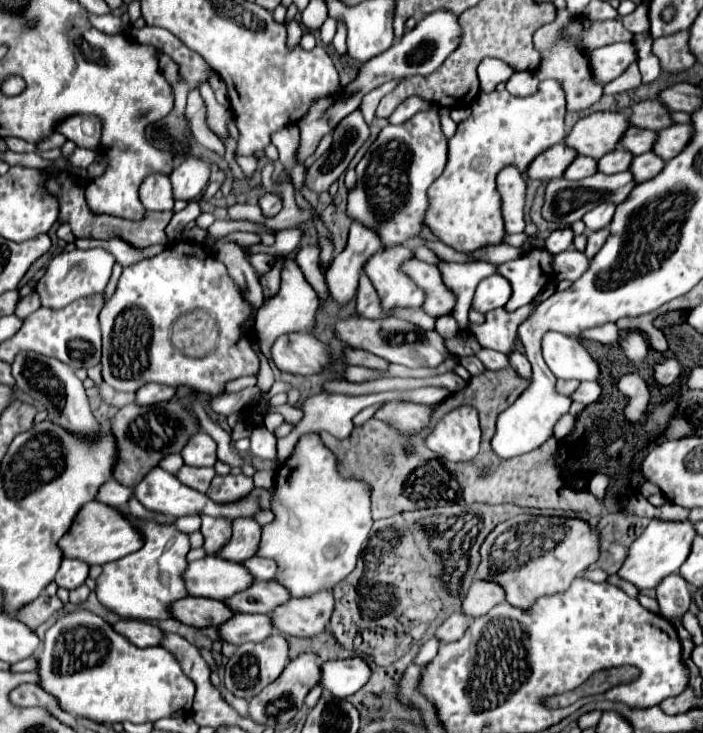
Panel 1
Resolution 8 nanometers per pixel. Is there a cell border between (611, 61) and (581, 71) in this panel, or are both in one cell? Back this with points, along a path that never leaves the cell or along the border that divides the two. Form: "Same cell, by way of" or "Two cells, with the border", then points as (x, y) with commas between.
Two cells, with the border (586, 53), (588, 63), (591, 65), (591, 72), (594, 74), (595, 80), (600, 83), (611, 82), (611, 80), (620, 76), (633, 62), (636, 62)

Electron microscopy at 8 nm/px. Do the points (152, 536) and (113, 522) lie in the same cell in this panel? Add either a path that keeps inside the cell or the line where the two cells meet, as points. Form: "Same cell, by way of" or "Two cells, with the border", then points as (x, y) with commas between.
Two cells, with the border (102, 565), (137, 552), (137, 550), (140, 550), (140, 545), (143, 545), (141, 533), (125, 518), (125, 515), (120, 513), (120, 509)

